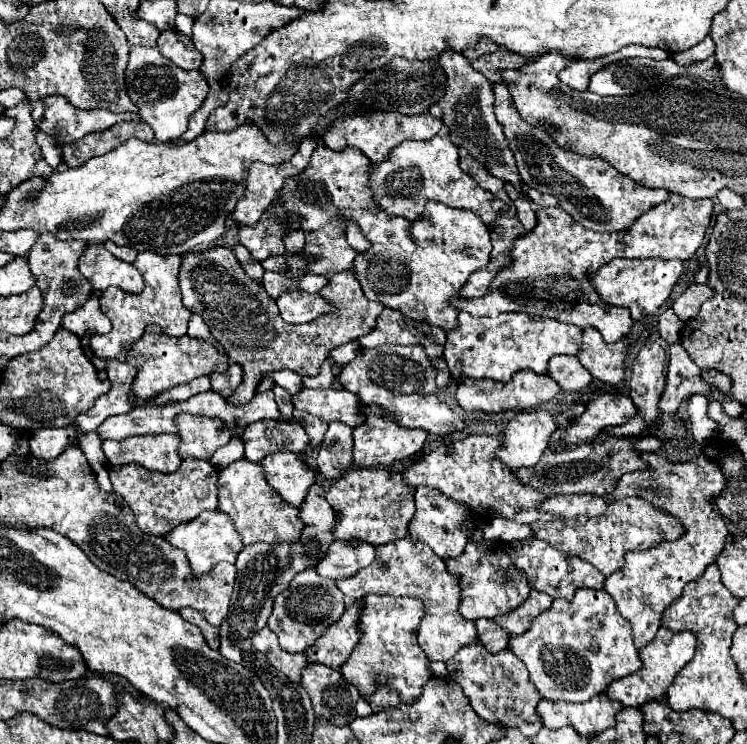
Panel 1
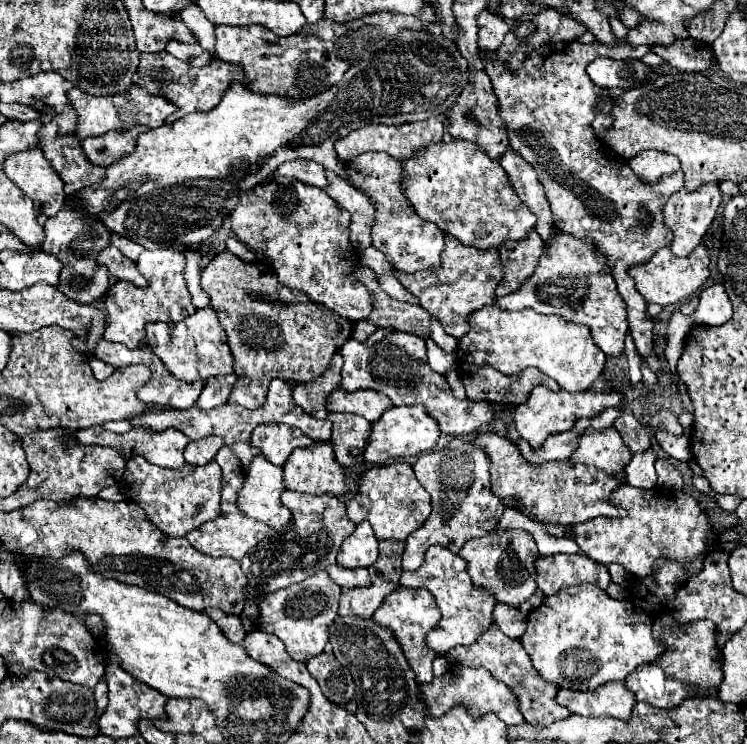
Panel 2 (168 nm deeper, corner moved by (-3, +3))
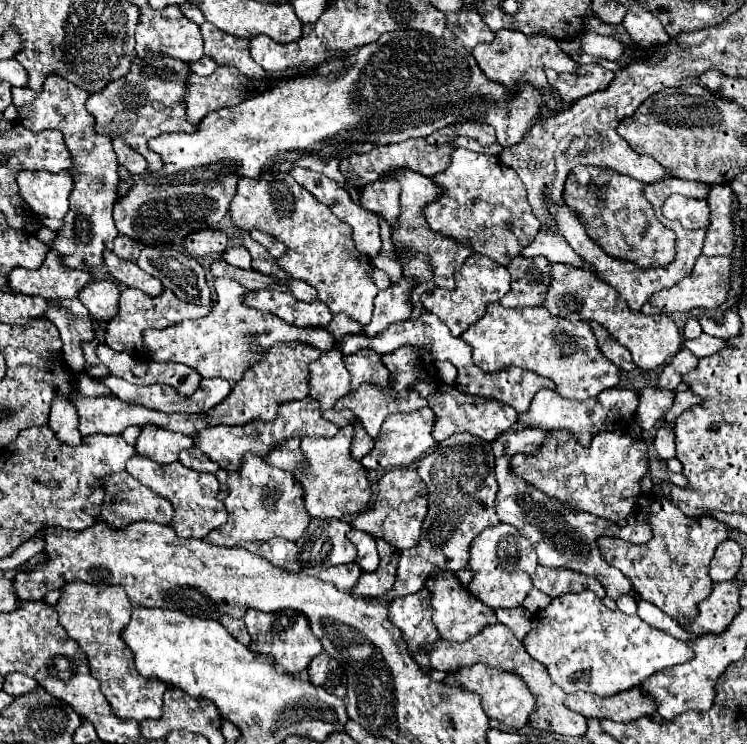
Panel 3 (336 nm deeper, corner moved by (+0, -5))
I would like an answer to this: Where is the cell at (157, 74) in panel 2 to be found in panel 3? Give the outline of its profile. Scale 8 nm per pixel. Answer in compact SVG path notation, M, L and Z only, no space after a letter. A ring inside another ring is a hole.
M217 66L217 70L209 78L193 74L193 76L187 78L187 82L185 82L185 94L183 94L183 102L185 102L185 108L187 108L187 120L191 124L197 124L207 112L241 104L243 100L247 100L251 96L257 96L265 88L267 88L265 82L243 78L243 74L237 72L233 66Z

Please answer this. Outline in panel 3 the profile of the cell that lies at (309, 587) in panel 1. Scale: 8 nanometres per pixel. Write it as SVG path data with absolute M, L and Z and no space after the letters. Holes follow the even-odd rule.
M249 608L245 614L245 626L251 634L251 648L271 654L277 664L281 664L287 672L297 674L307 668L307 664L323 652L321 642L315 638L315 634L309 628L309 620L305 614L297 610L279 610L279 612L261 612L255 608Z

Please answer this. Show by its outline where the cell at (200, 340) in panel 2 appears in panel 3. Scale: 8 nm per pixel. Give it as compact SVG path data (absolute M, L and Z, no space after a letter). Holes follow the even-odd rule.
M217 278L215 280L217 300L213 310L199 318L199 320L185 320L165 330L145 330L143 332L143 348L149 360L155 362L179 362L185 364L201 374L201 378L225 378L229 382L239 382L243 372L253 366L261 356L257 352L257 344L261 348L269 348L275 342L283 340L303 340L319 350L329 350L333 346L333 336L325 328L293 328L285 324L275 314L267 314L261 310L253 310L241 304L241 298L249 292L239 286L231 278Z

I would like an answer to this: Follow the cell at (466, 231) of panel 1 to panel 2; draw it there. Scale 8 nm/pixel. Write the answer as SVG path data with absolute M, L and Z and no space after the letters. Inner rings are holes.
M446 234L446 248L442 252L442 266L430 268L424 272L416 274L402 274L396 272L398 280L402 286L412 292L414 296L420 298L422 308L428 310L430 316L436 316L442 324L442 328L456 336L462 338L468 334L468 316L484 306L490 306L496 302L496 286L504 278L504 268L500 262L500 256L496 250L480 250L472 246L464 246L458 242L454 236Z

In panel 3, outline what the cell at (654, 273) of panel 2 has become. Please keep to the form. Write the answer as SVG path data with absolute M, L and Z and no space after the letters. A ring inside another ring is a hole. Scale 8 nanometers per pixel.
M699 256L693 268L693 274L689 274L687 278L683 278L677 286L659 290L657 294L649 296L649 302L663 310L663 312L689 312L693 308L717 308L719 304L725 302L727 290L729 290L729 264L731 258L729 256Z

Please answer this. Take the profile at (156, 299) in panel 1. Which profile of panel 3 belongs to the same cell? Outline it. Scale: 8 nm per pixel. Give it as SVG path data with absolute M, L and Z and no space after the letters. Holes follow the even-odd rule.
M127 288L119 296L117 314L113 316L113 320L107 322L105 344L109 344L117 352L129 352L129 354L137 356L141 352L141 334L143 334L143 330L147 330L147 328L167 328L167 326L173 326L181 320L201 318L201 316L209 314L209 310L211 310L211 306L195 306L195 304L183 302L171 290L163 290L161 296L151 298L151 296L145 296L141 290Z

